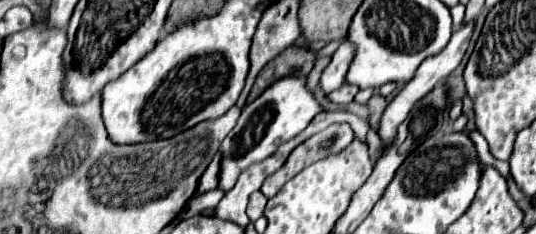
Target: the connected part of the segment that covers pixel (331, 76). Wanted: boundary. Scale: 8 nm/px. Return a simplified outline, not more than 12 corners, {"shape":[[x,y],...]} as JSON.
{"shape":[[343,42],[319,78],[319,86],[329,94],[343,86],[353,46]]}

